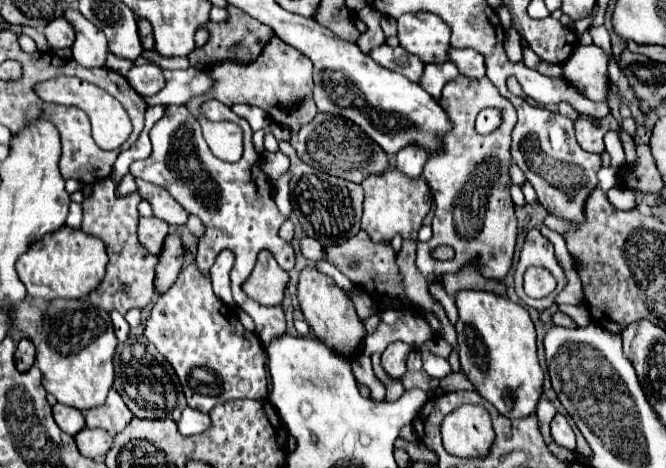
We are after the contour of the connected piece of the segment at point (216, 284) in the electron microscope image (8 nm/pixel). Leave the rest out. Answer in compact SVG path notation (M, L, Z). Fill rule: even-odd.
M223 250L211 270L211 282L217 298L221 298L225 304L233 306L233 296L230 283L230 271L234 264L234 254L230 250Z

